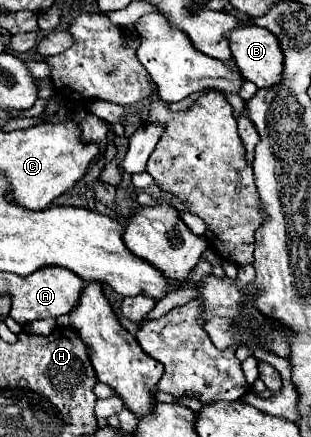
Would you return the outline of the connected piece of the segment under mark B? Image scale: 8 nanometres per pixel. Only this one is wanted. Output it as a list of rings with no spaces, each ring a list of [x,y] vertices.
[[[244,25],[232,29],[226,39],[244,79],[256,87],[270,87],[282,79],[282,51],[270,31]]]

